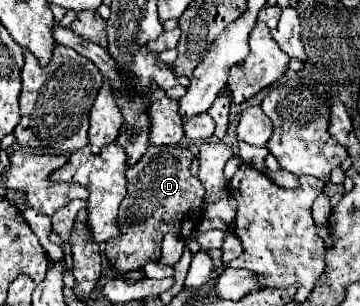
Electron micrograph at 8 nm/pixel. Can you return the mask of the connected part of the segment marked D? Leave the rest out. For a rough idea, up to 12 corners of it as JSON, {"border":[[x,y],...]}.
{"border":[[147,146],[127,170],[117,276],[187,238],[205,188],[183,146]]}

